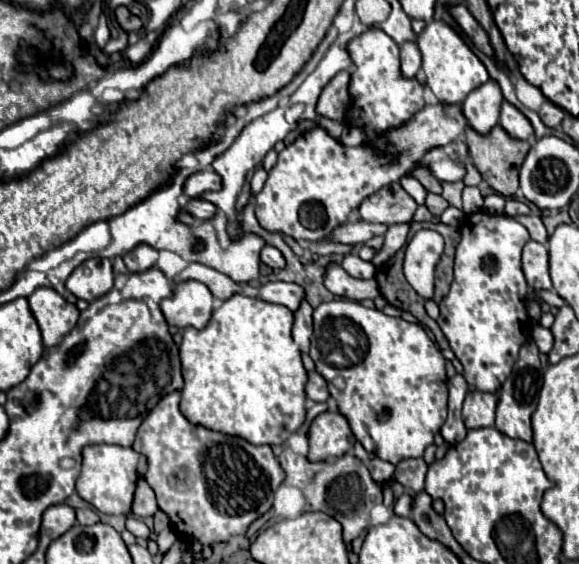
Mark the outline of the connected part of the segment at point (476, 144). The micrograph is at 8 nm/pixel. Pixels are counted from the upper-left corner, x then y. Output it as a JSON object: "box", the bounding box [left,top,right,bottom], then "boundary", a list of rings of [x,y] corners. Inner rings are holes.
{"box":[465,126,529,198],"boundary":[[[467,126],[467,130],[465,130],[465,142],[467,142],[467,148],[469,148],[469,156],[473,160],[473,166],[479,170],[479,174],[483,176],[483,180],[497,194],[501,194],[505,198],[515,196],[515,192],[519,190],[519,166],[521,166],[523,158],[527,156],[529,144],[523,142],[523,140],[511,138],[501,126],[495,126],[489,136],[475,134],[475,130],[471,130],[471,126]]]}

